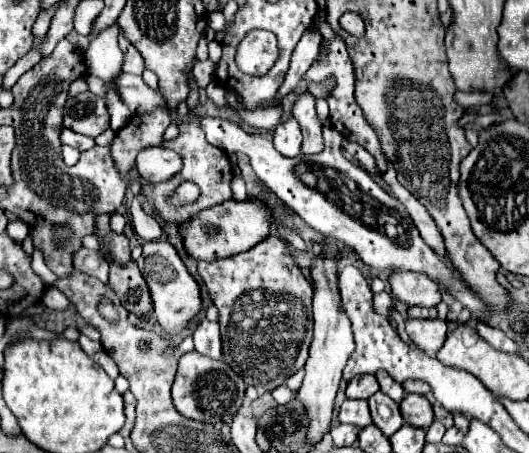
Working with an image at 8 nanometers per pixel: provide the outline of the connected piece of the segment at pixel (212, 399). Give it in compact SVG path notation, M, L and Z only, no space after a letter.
M191 351L179 359L179 369L171 387L171 397L173 397L175 409L183 417L215 425L215 423L231 421L231 417L237 415L237 411L243 407L243 401L245 401L245 387L247 385L229 367L229 363L215 361L199 355L197 351Z

